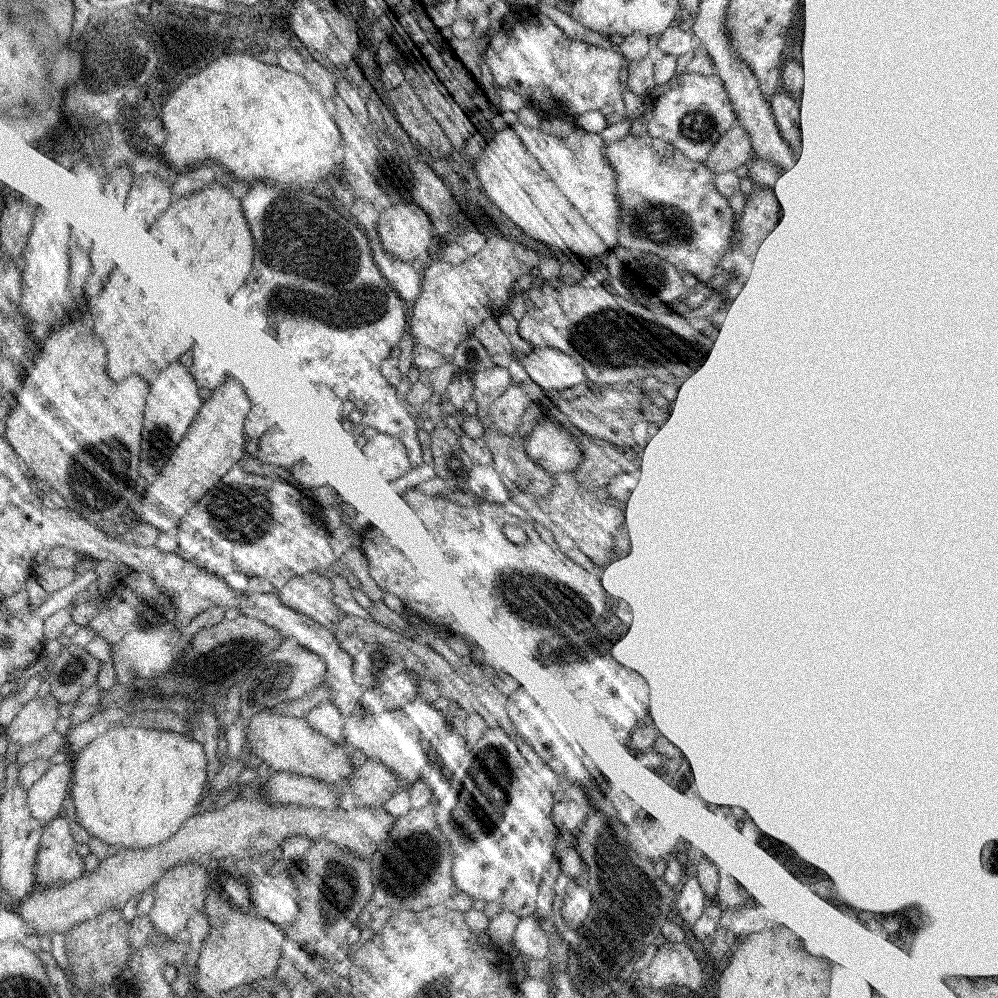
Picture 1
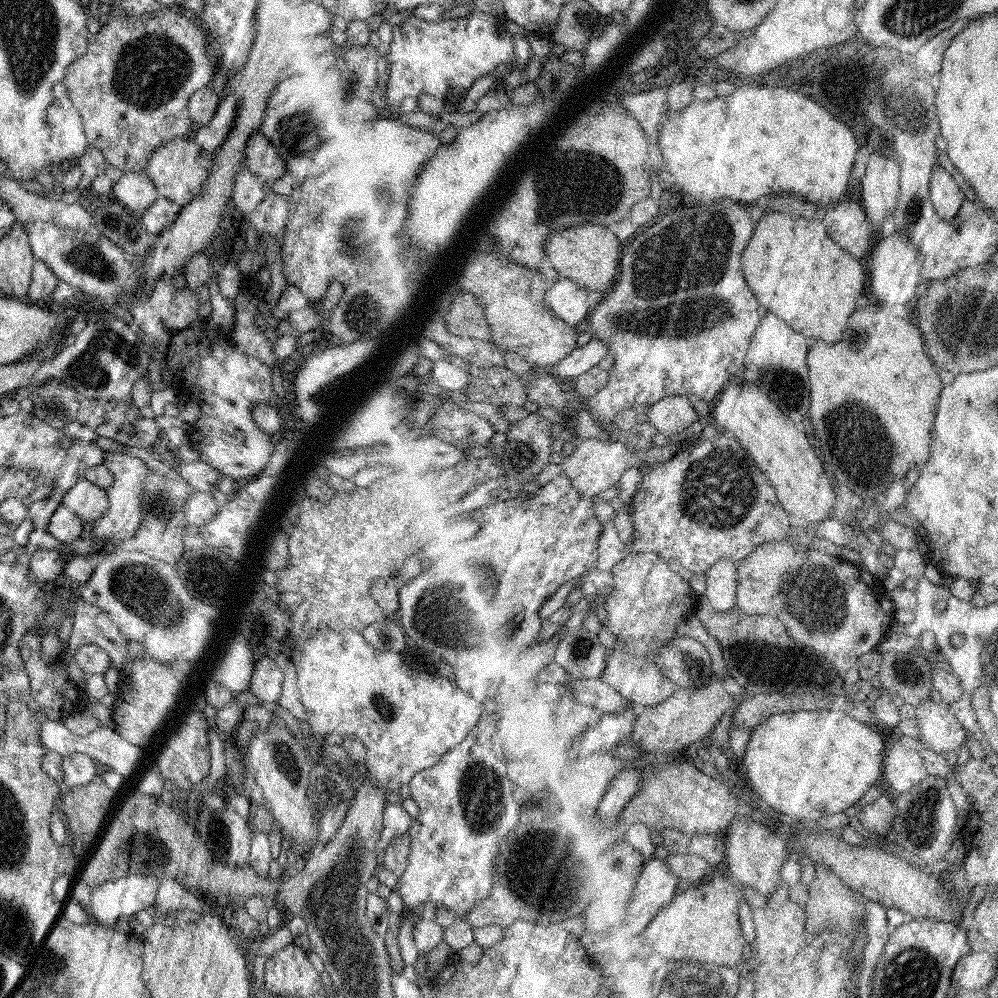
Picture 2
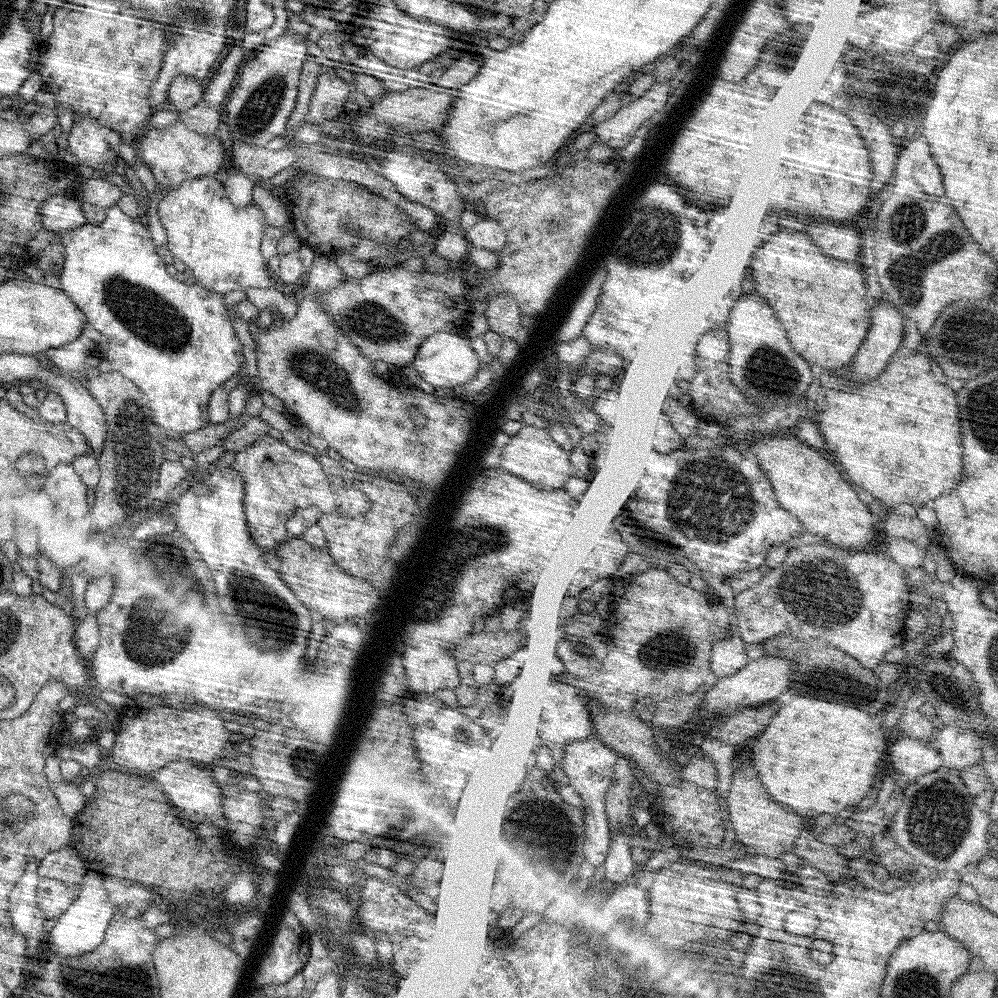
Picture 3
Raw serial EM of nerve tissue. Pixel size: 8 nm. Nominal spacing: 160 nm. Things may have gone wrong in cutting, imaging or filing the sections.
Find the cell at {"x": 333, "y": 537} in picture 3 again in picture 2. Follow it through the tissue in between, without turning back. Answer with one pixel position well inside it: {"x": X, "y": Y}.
{"x": 361, "y": 539}

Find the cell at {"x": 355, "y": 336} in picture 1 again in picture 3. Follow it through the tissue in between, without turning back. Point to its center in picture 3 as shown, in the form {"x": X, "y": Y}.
{"x": 657, "y": 261}

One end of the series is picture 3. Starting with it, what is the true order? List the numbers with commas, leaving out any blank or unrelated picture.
3, 2, 1

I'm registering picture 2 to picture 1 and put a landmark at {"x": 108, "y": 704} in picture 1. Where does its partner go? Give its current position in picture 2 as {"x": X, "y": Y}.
{"x": 857, "y": 693}

